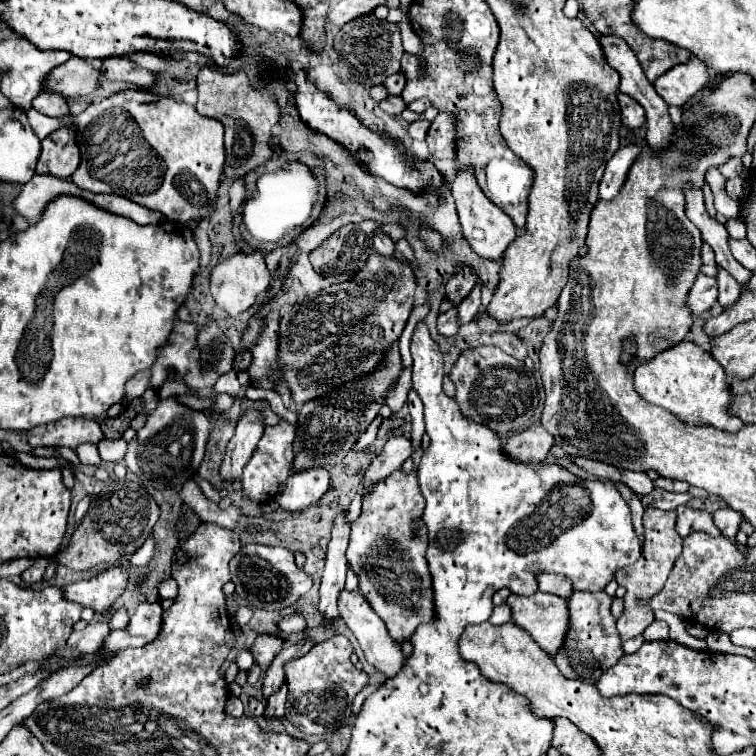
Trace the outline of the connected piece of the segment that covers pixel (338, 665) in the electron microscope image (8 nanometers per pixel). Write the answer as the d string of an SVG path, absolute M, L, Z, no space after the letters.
M335 635L333 639L317 643L305 657L287 663L285 675L289 695L285 717L305 735L323 737L353 723L351 705L355 695L367 685L369 675L365 671L359 671L351 663L351 655L353 647L349 639L343 635Z

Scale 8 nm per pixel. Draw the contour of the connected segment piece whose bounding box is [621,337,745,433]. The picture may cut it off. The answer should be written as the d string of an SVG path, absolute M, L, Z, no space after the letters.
M631 337L625 339L623 351L621 351L623 353L621 363L625 367L627 367L627 363L635 367L631 373L633 385L635 385L635 391L645 401L665 407L679 419L685 419L685 423L689 423L689 425L707 423L707 425L713 425L727 433L737 433L743 429L745 423L727 413L731 393L729 393L727 379L723 375L723 367L719 367L719 363L715 363L703 347L697 347L695 343L689 343L689 341L681 341L675 347L665 349L663 353L655 355L649 361L635 359L635 351L637 351L635 339L631 339Z

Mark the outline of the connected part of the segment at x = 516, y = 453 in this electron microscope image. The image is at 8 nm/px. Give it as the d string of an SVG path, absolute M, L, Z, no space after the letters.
M533 425L523 433L513 435L503 445L503 453L515 463L533 465L545 461L551 445L553 445L553 437L541 425Z

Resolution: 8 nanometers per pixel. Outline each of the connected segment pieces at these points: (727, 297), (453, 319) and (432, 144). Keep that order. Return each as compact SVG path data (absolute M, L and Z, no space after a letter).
M721 267L717 271L715 279L717 279L717 287L719 287L717 301L719 301L721 307L729 307L729 303L735 303L735 297L739 297L741 285L725 269L721 269Z
M449 309L447 313L437 317L437 331L443 337L453 337L459 331L459 323L457 323L457 309Z
M439 113L429 127L425 137L429 153L435 159L455 159L455 119L451 113Z

